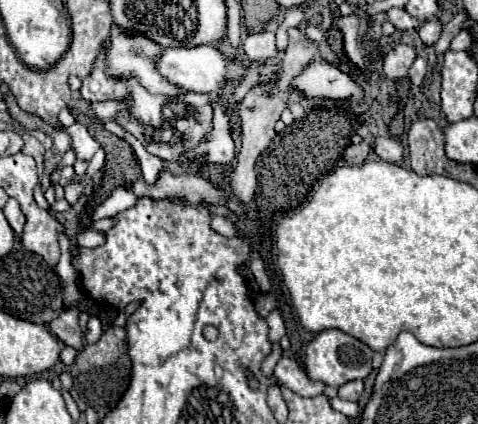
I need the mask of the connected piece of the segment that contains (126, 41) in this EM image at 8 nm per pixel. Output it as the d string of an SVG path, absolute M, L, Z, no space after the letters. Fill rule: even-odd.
M112 24L110 28L110 36L104 42L106 46L106 58L104 58L104 70L110 78L116 80L128 80L128 78L136 78L140 82L140 86L144 86L150 94L160 94L160 96L168 96L168 98L176 98L180 94L186 94L180 86L168 82L162 74L158 74L156 70L156 58L164 52L164 46L152 42L150 38L144 38L142 34L124 34L124 30L120 30L120 26Z

